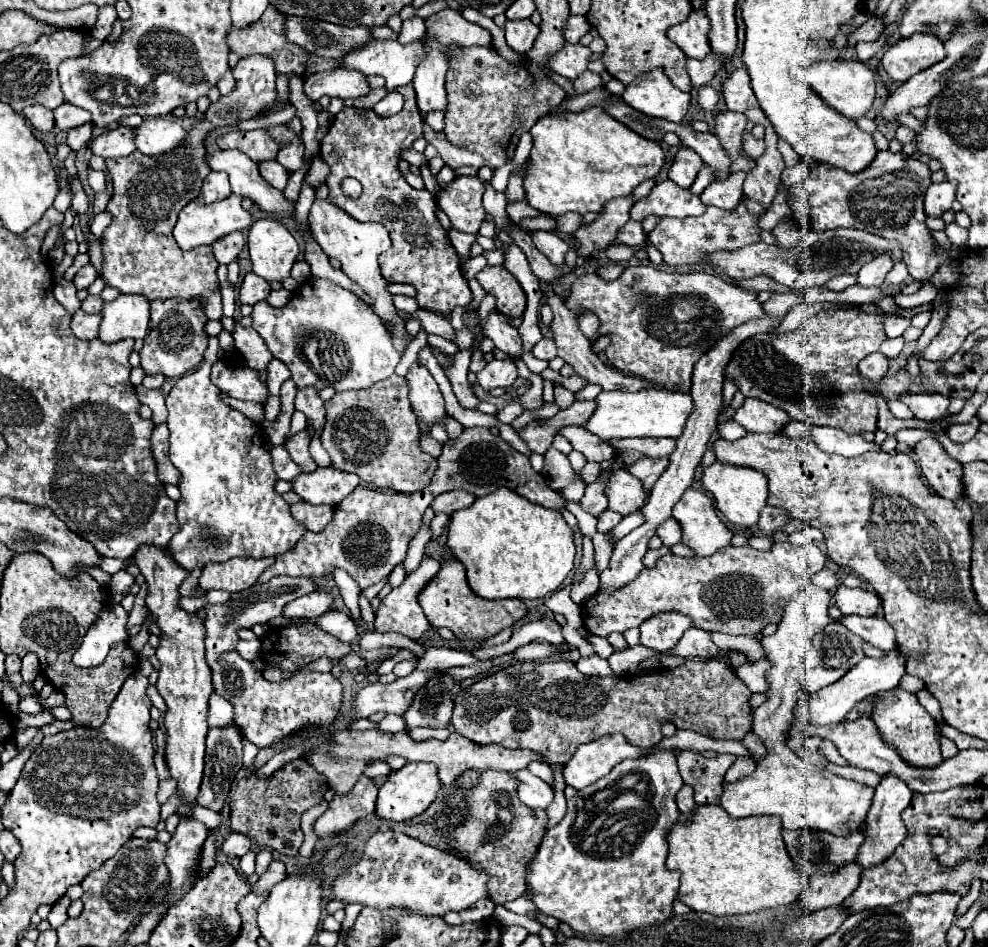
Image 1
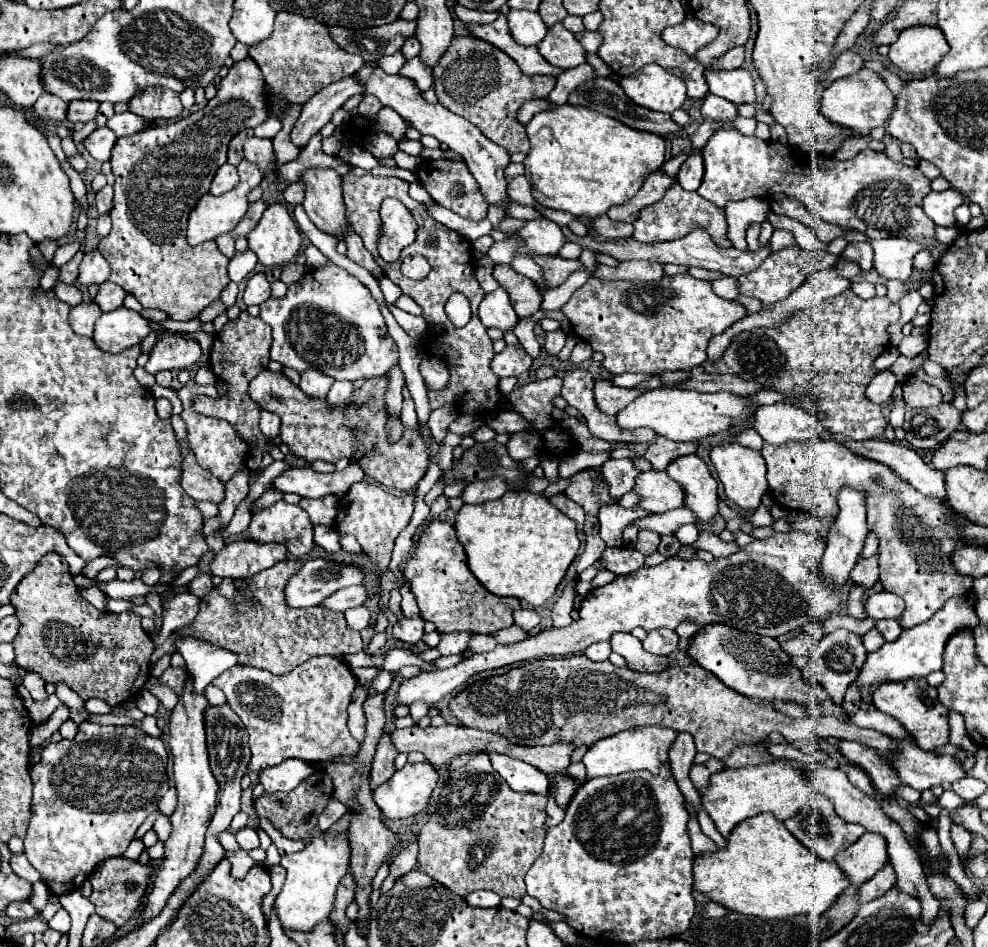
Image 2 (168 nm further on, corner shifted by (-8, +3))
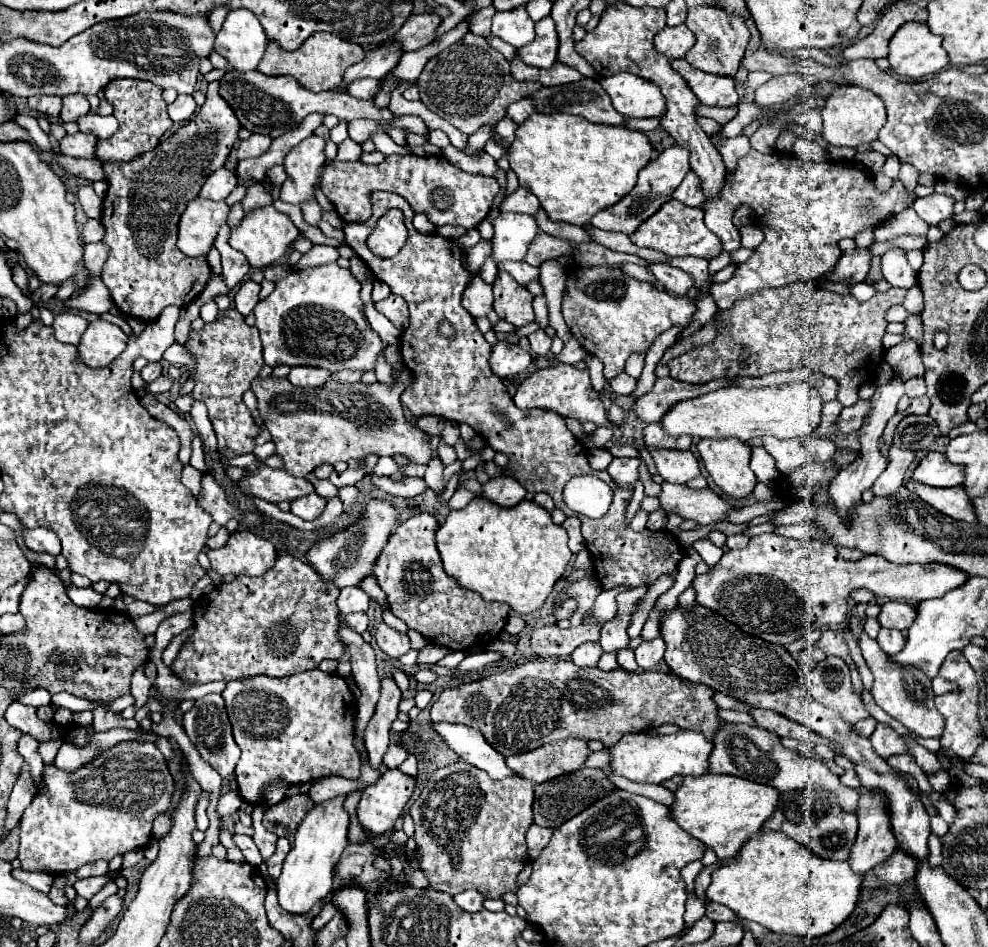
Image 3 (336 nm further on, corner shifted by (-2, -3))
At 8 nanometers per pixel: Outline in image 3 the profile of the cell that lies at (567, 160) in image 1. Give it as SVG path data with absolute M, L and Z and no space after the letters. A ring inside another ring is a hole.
M568 113L530 115L518 127L516 139L508 151L508 161L512 171L518 175L520 187L526 187L538 197L540 207L548 213L550 219L568 221L574 225L588 225L598 211L626 197L636 185L638 171L650 161L650 157L652 157L652 145L642 131L632 131L626 127L594 125L582 119L580 115L568 115Z

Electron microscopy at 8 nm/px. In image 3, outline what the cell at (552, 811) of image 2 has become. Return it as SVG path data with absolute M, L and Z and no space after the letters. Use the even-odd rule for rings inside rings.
M532 825L532 827L528 829L528 849L530 849L530 857L532 857L532 859L546 847L546 843L548 843L550 837L552 837L552 833L554 833L554 829L550 829L550 827L540 827L540 825Z

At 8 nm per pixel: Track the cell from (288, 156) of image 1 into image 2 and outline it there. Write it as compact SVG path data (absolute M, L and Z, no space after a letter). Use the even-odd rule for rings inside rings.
M356 75L342 77L340 81L330 83L320 93L316 93L308 103L302 105L302 113L292 129L292 143L296 147L304 147L314 133L318 133L332 117L336 109L342 107L342 103L352 95L362 95L364 85L356 81Z

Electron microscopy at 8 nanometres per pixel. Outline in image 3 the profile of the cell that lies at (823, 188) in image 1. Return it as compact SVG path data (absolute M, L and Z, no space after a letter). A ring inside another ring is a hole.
M752 149L738 159L734 171L726 171L720 193L708 197L702 205L706 227L714 233L720 229L720 211L738 205L748 205L754 211L754 223L764 233L764 241L754 257L738 265L734 277L726 283L712 285L718 309L726 311L736 301L748 299L762 289L784 287L830 273L842 255L838 247L842 237L858 235L868 227L874 229L878 223L884 225L912 203L914 197L900 179L882 191L874 185L874 179L854 163L812 163L788 153L760 153Z

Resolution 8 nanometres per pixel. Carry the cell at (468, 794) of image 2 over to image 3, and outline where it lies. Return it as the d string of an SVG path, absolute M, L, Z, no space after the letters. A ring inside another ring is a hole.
M456 761L448 767L434 771L434 775L424 785L420 797L412 803L410 815L416 825L416 851L420 869L430 881L432 889L444 891L448 895L458 895L468 889L480 891L486 899L502 899L502 895L516 891L518 875L528 863L526 831L532 825L532 803L534 803L534 783L518 775L492 781L486 773L470 767L464 761Z

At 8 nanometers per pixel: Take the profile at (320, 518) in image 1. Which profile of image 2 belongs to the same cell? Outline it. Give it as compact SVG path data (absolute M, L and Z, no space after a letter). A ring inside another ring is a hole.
M334 495L320 499L300 499L300 507L308 513L312 523L332 525L338 513L338 499Z

